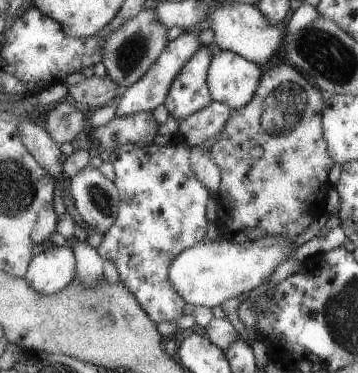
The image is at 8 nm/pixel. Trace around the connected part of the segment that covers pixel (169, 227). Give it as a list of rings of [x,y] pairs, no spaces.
[[[175,136],[164,146],[150,143],[148,146],[138,147],[125,143],[112,149],[108,156],[116,175],[113,184],[117,189],[119,202],[116,219],[108,231],[102,234],[101,242],[95,250],[100,258],[114,263],[120,283],[135,296],[136,302],[156,325],[165,321],[174,323],[182,316],[185,302],[171,286],[167,273],[175,258],[198,242],[206,232],[204,206],[208,200],[208,188],[191,167],[191,150],[192,147],[182,138]]]

